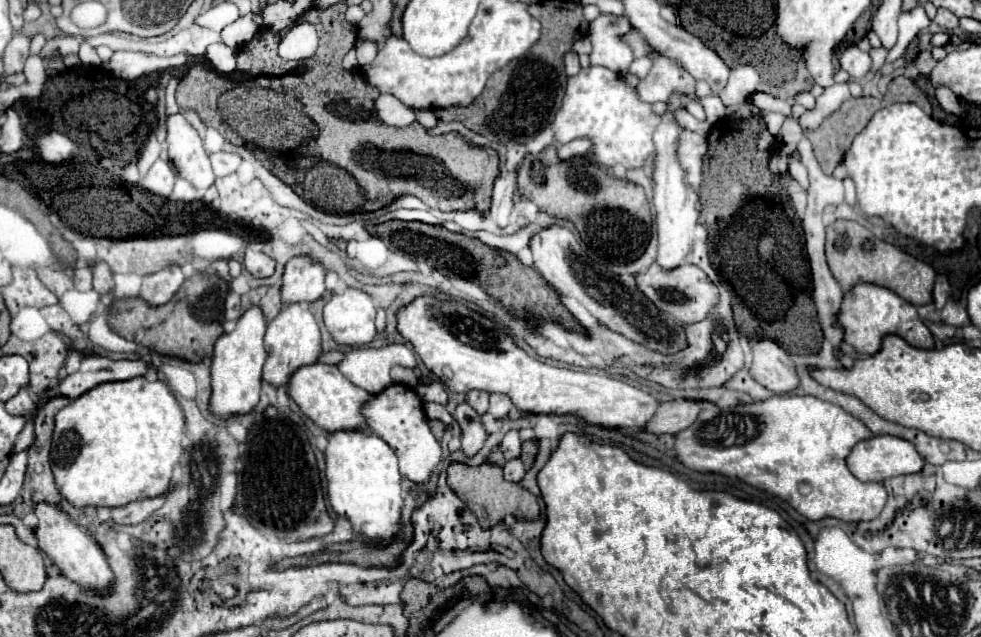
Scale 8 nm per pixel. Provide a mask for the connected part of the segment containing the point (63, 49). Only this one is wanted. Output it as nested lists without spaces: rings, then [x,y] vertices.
[[[56,37],[56,39],[50,39],[46,41],[44,49],[42,49],[42,57],[50,57],[52,53],[58,53],[58,55],[68,55],[68,53],[78,53],[78,47],[80,47],[80,39],[78,37]]]

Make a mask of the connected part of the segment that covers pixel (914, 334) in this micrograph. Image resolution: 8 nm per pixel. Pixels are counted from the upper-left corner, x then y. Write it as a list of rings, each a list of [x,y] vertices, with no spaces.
[[[860,283],[850,293],[846,293],[844,305],[840,307],[838,321],[846,331],[844,341],[848,345],[852,345],[858,353],[864,353],[864,355],[876,355],[880,351],[882,339],[886,335],[898,335],[912,347],[934,349],[934,337],[928,331],[928,327],[922,323],[922,319],[918,317],[916,309],[908,301],[904,301],[896,293],[892,293],[890,289],[884,289],[878,285]]]

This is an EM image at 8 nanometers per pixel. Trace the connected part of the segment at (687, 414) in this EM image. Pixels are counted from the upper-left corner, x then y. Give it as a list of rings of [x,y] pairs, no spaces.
[[[668,401],[660,403],[654,417],[644,425],[648,433],[678,433],[690,427],[702,409],[700,401]]]

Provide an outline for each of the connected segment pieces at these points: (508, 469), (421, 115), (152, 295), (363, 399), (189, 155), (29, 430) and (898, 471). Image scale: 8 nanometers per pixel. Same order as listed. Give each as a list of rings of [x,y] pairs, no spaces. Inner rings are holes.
[[[520,459],[506,461],[506,465],[504,465],[504,479],[506,479],[506,481],[518,483],[518,481],[522,481],[524,473],[526,473],[526,471],[524,471],[524,465],[522,465]]]
[[[416,111],[416,121],[420,121],[420,125],[424,125],[426,129],[432,129],[438,125],[438,117],[434,111]]]
[[[168,267],[164,271],[158,271],[158,273],[144,277],[140,297],[148,305],[158,307],[158,305],[168,303],[174,297],[174,293],[180,289],[182,283],[184,283],[182,269],[180,267]]]
[[[324,363],[306,365],[304,369],[292,373],[292,381],[288,381],[288,393],[302,409],[302,413],[310,417],[316,425],[320,425],[320,429],[324,429],[326,433],[366,429],[366,417],[362,415],[362,407],[370,399],[374,399],[372,393],[350,383],[334,365]]]
[[[172,115],[166,123],[170,161],[178,169],[180,177],[190,181],[196,189],[208,189],[214,183],[214,173],[196,129],[182,115]]]
[[[26,421],[24,429],[22,429],[22,431],[18,433],[18,437],[16,437],[16,443],[14,443],[14,453],[30,449],[30,447],[34,445],[34,441],[36,441],[36,435],[34,435],[34,423],[32,423],[32,421]]]
[[[872,437],[858,441],[850,455],[846,457],[846,467],[854,477],[860,481],[884,481],[894,475],[906,475],[906,473],[918,473],[924,467],[924,459],[916,453],[914,445],[908,445],[908,441],[900,441],[898,437]]]

